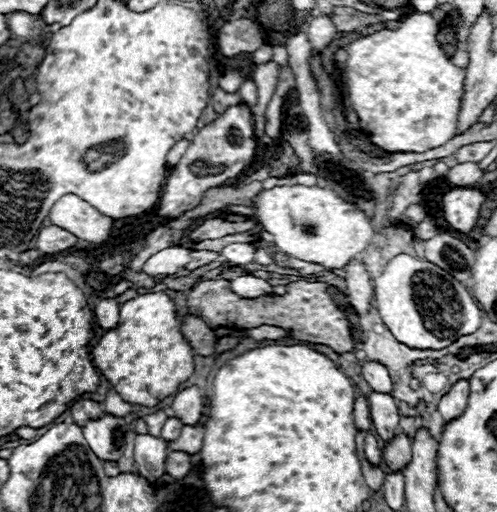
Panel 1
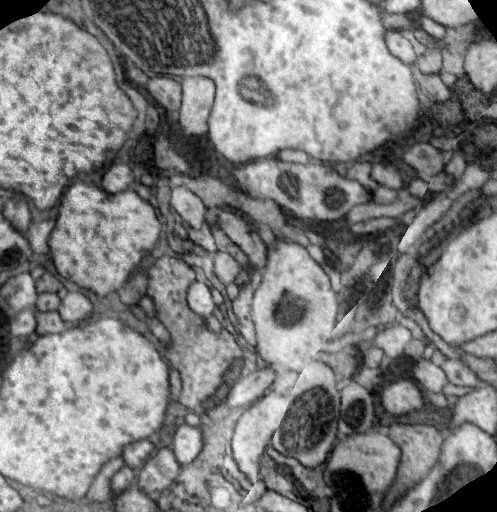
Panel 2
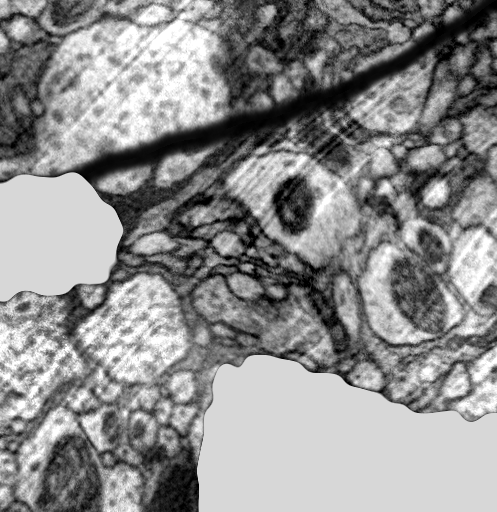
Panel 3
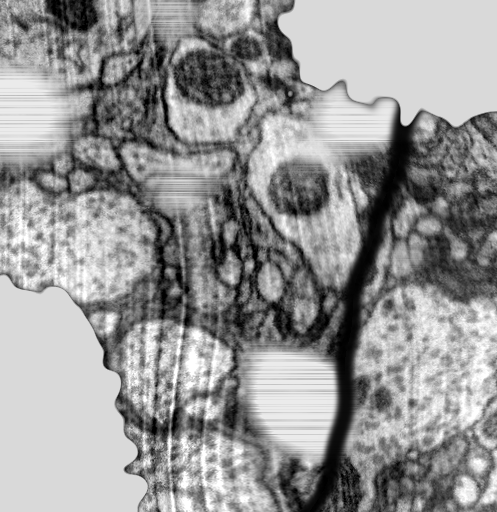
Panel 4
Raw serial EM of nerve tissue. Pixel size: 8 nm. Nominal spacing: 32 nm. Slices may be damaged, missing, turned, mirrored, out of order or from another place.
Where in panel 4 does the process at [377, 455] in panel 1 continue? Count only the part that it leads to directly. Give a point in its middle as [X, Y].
[62, 164]

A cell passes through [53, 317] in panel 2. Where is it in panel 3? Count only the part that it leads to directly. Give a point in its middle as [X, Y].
[181, 417]

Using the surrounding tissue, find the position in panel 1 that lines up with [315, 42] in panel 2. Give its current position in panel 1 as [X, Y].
[97, 75]

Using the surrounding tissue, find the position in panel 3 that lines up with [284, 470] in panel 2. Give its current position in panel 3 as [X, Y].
[456, 344]

